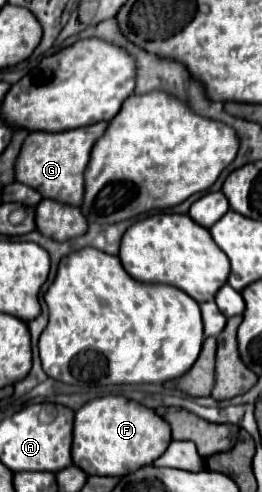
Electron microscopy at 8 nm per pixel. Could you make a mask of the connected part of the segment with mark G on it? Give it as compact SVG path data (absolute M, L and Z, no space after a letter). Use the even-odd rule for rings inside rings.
M101 121L89 127L69 129L61 133L33 131L23 143L23 149L17 159L17 181L37 189L43 197L55 199L67 205L81 205L85 195L85 169L89 165L91 149L103 137L109 123Z

